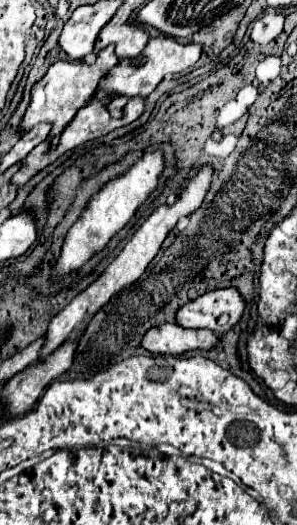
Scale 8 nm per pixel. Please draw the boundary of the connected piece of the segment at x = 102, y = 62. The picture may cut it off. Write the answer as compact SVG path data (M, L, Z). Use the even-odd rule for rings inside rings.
M113 45L105 47L93 65L87 63L71 63L71 61L59 61L55 65L49 67L47 75L43 79L39 79L31 91L35 91L35 97L31 97L27 113L19 125L19 133L27 133L31 131L37 123L49 123L51 125L51 145L57 141L57 137L61 135L61 129L65 129L65 125L75 117L77 109L81 109L97 91L97 83L99 79L117 65L117 55L113 51Z

